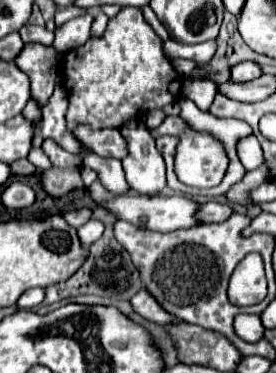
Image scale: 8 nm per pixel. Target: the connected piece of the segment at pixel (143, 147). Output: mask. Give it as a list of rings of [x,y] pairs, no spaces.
[[[129,121],[121,133],[129,139],[129,153],[123,159],[127,183],[141,195],[159,195],[167,185],[165,161],[149,137],[149,129],[143,121]]]

